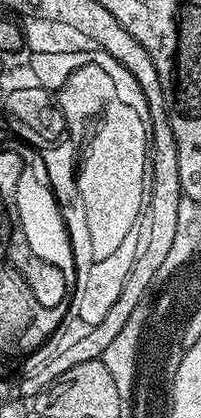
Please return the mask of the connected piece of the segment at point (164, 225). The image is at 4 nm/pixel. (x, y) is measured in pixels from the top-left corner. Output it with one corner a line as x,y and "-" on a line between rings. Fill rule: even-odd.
122,24
116,26
116,53
114,60
118,64
122,64
122,68
126,68
130,72
130,76
134,76
134,80
138,80
138,84
144,90
144,99
149,106
150,133
156,138
156,182
152,188
152,195
149,200
149,214
152,216
151,232
152,238
147,242
149,244
141,254
141,259
134,262
136,269
132,271
132,276
127,284
123,284
122,292
118,295
118,300
110,307
110,312
98,324
87,327
81,338
73,340
69,346
64,346
55,351
53,357
32,373
25,373
20,382
21,399
32,400
36,395
41,394
50,383
56,382
58,376
62,376
62,372
70,372
70,368
75,368
77,364
86,364
86,360
101,359
118,332
125,327
126,320
133,315
134,308
138,307
140,302
145,301
149,297
148,289
152,286
152,281
159,279
159,269
165,263
166,256
169,255
170,248
173,247
174,232
177,231
178,206
182,197
180,189
180,177
178,176
178,156
176,155
176,145
174,144
174,136
172,129
168,123
168,105
164,103
164,89
158,80
158,72
154,68
154,60
150,60
150,56
146,52
146,48
142,48
142,44
138,44
138,40
134,40
134,36
130,36
130,32
126,32
126,28
122,28

